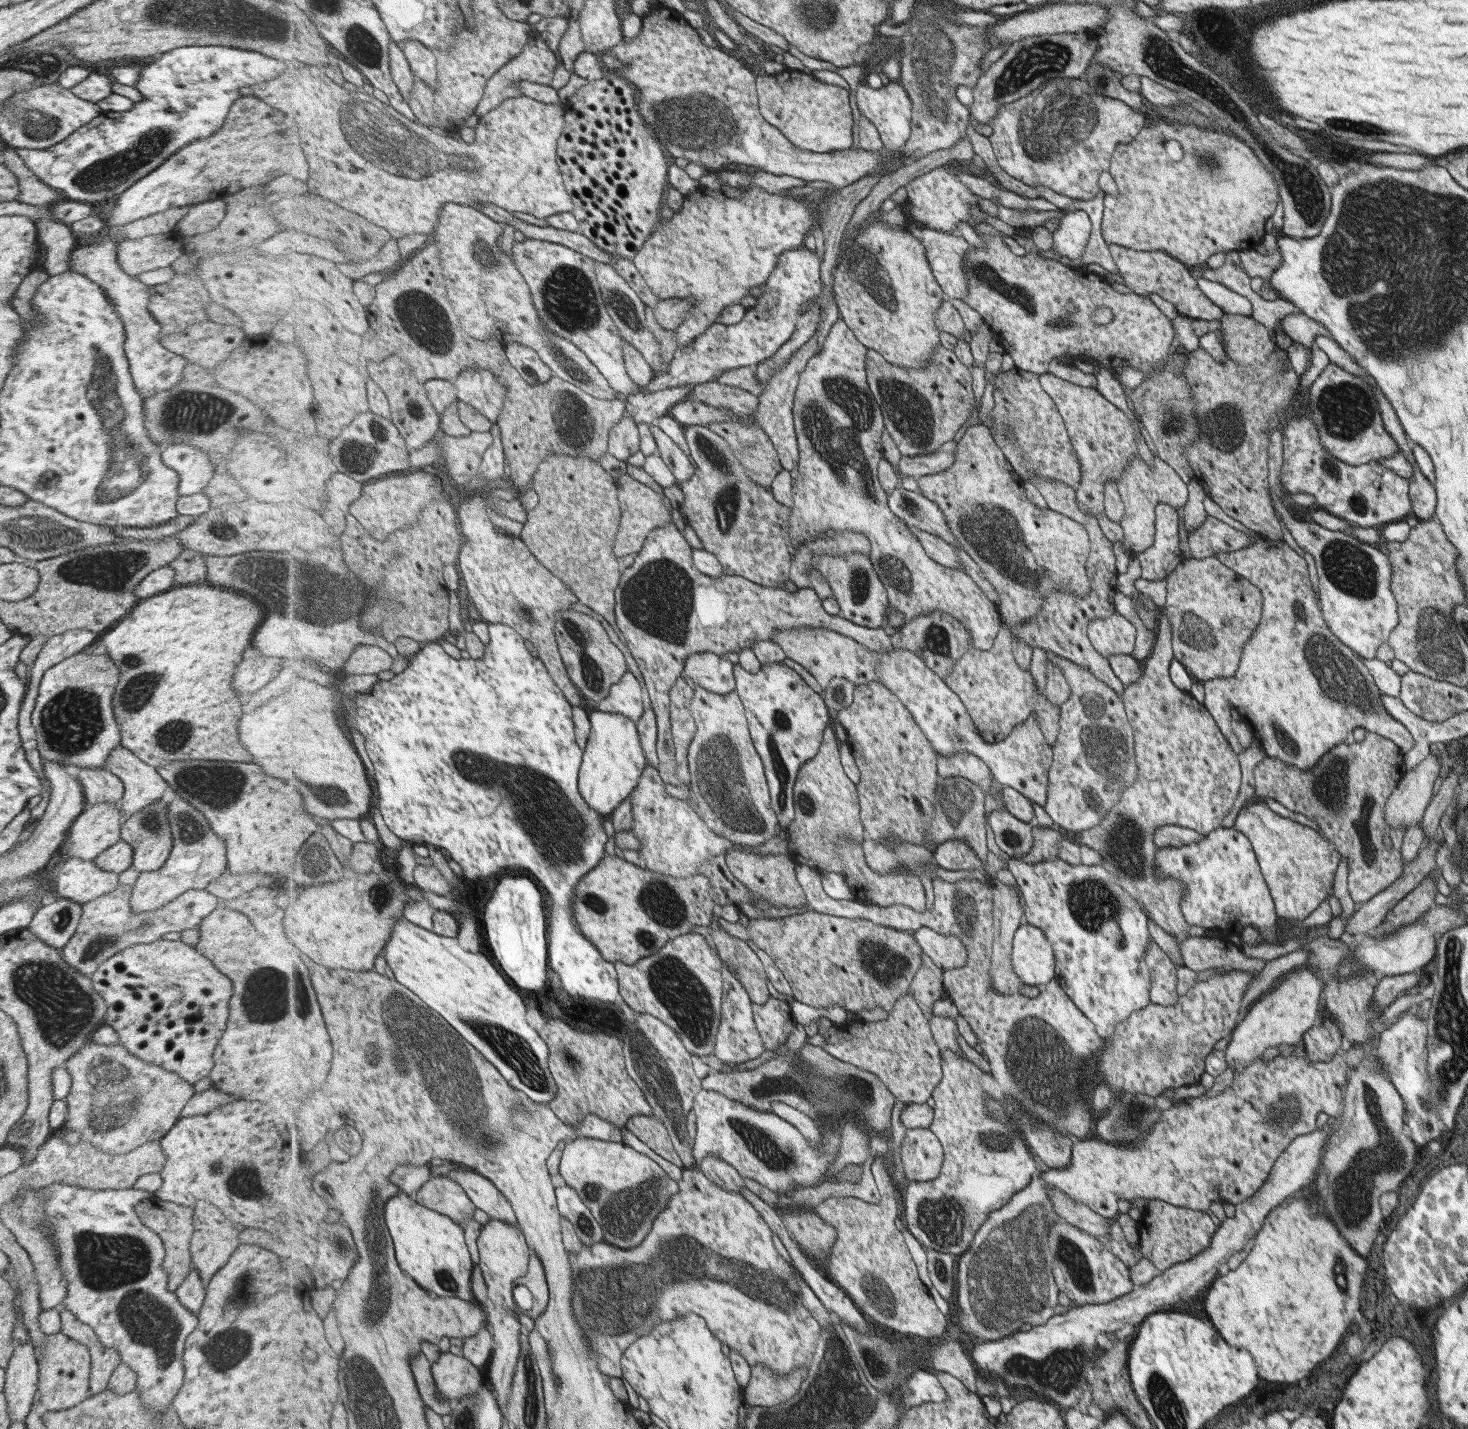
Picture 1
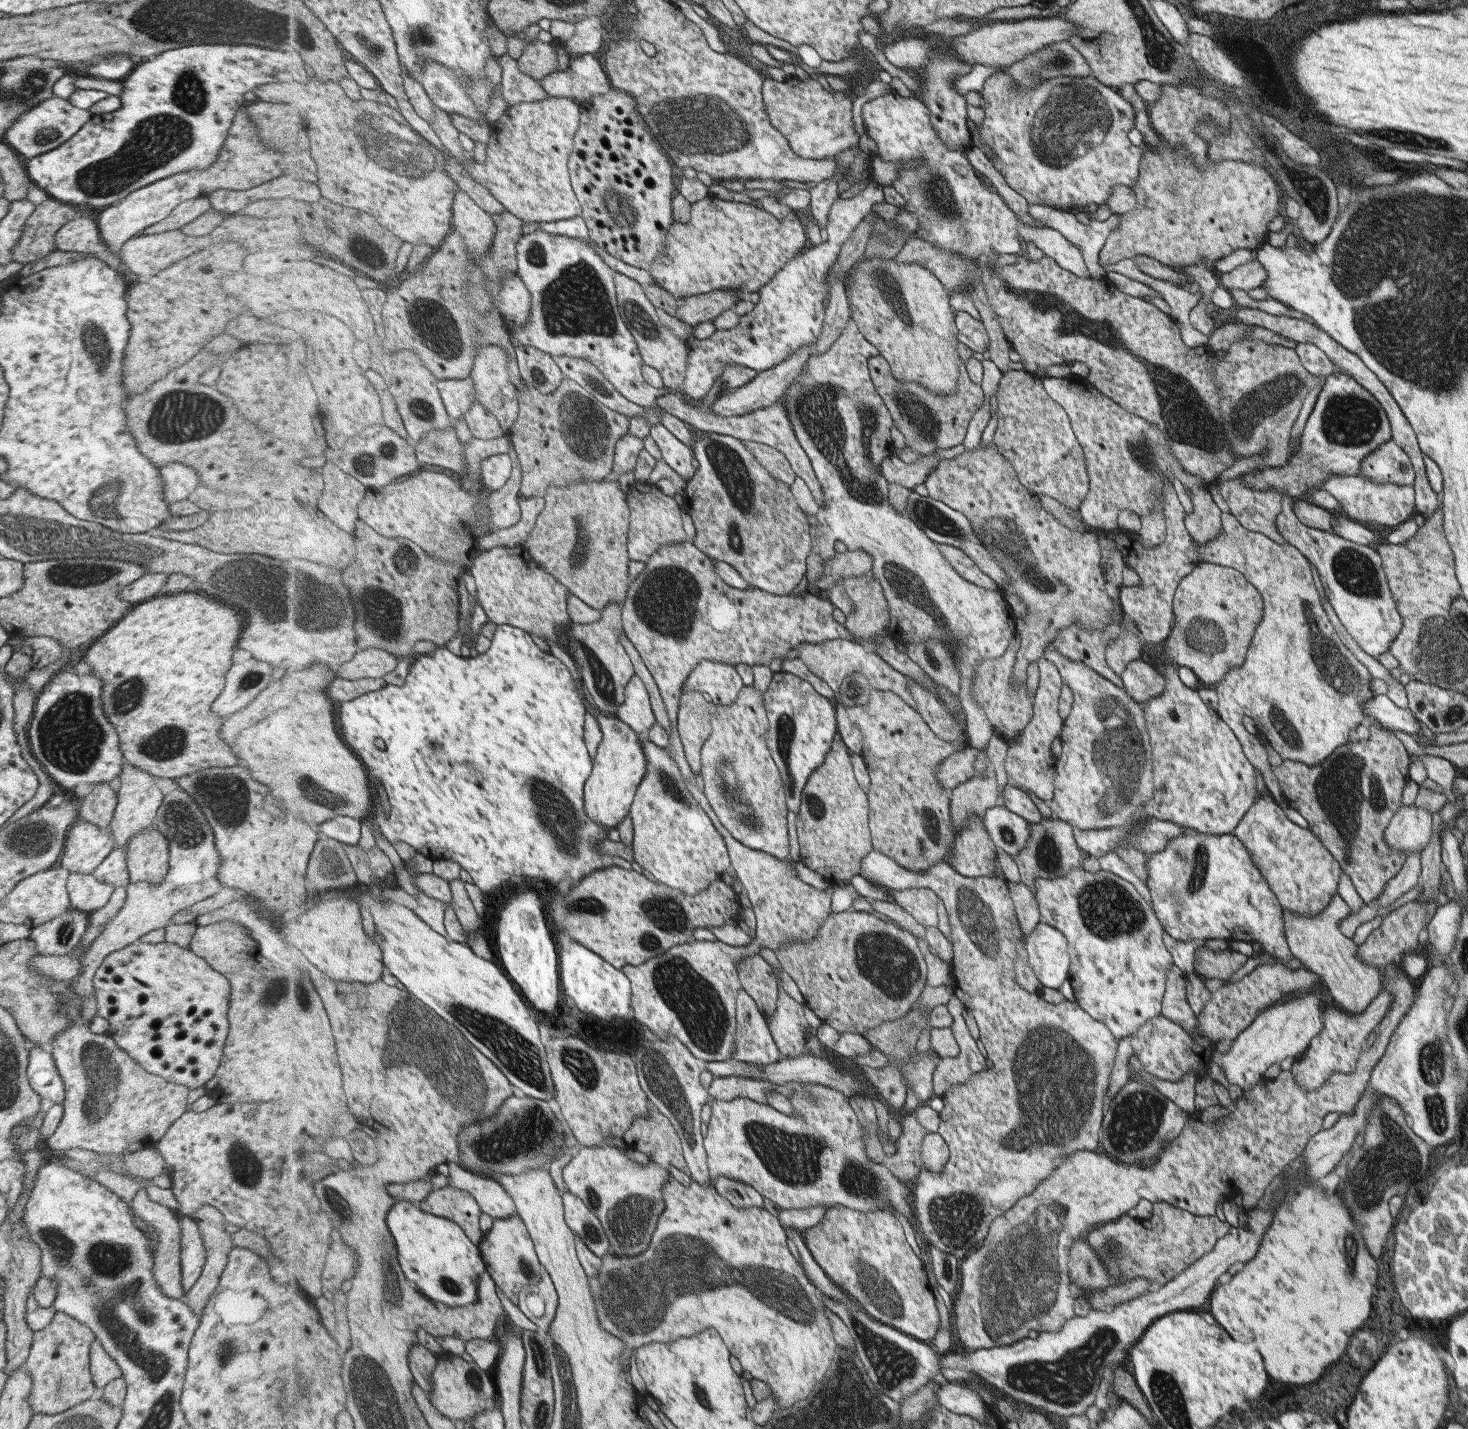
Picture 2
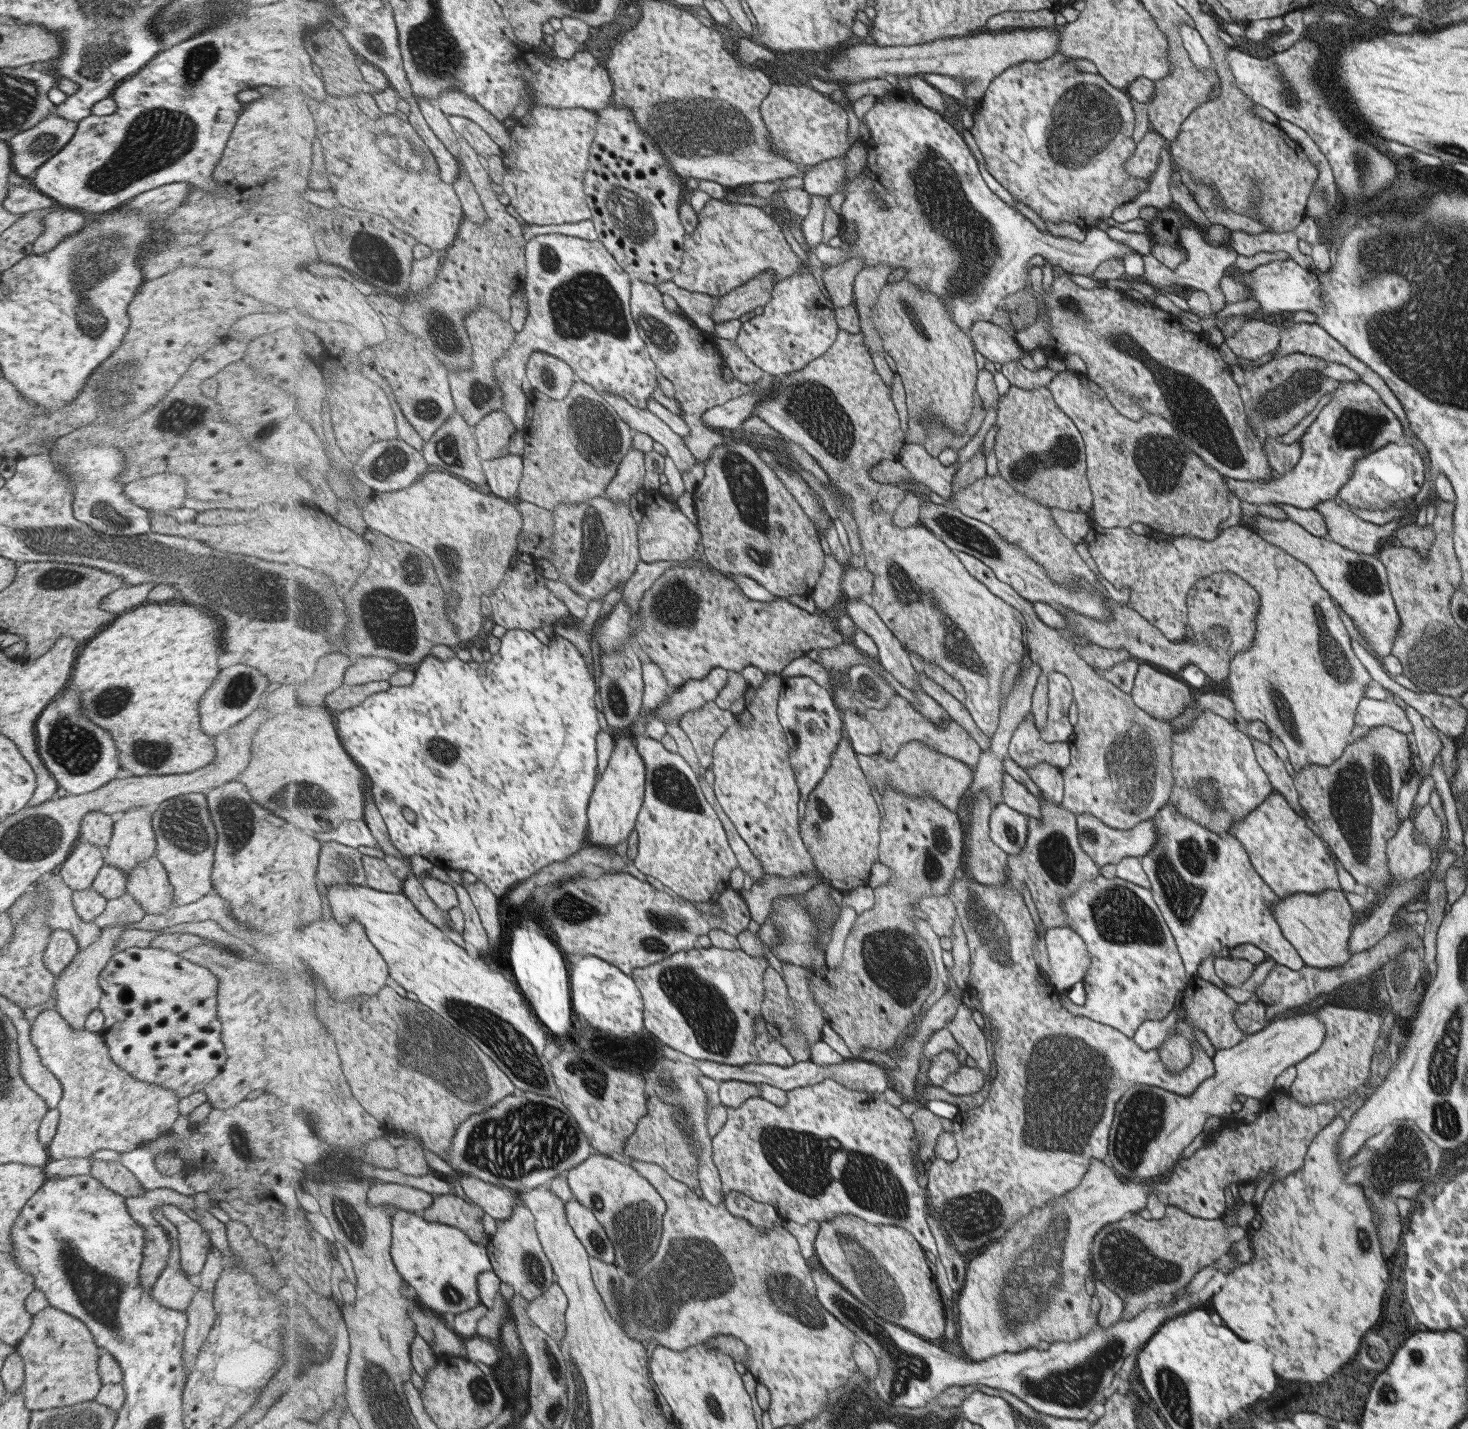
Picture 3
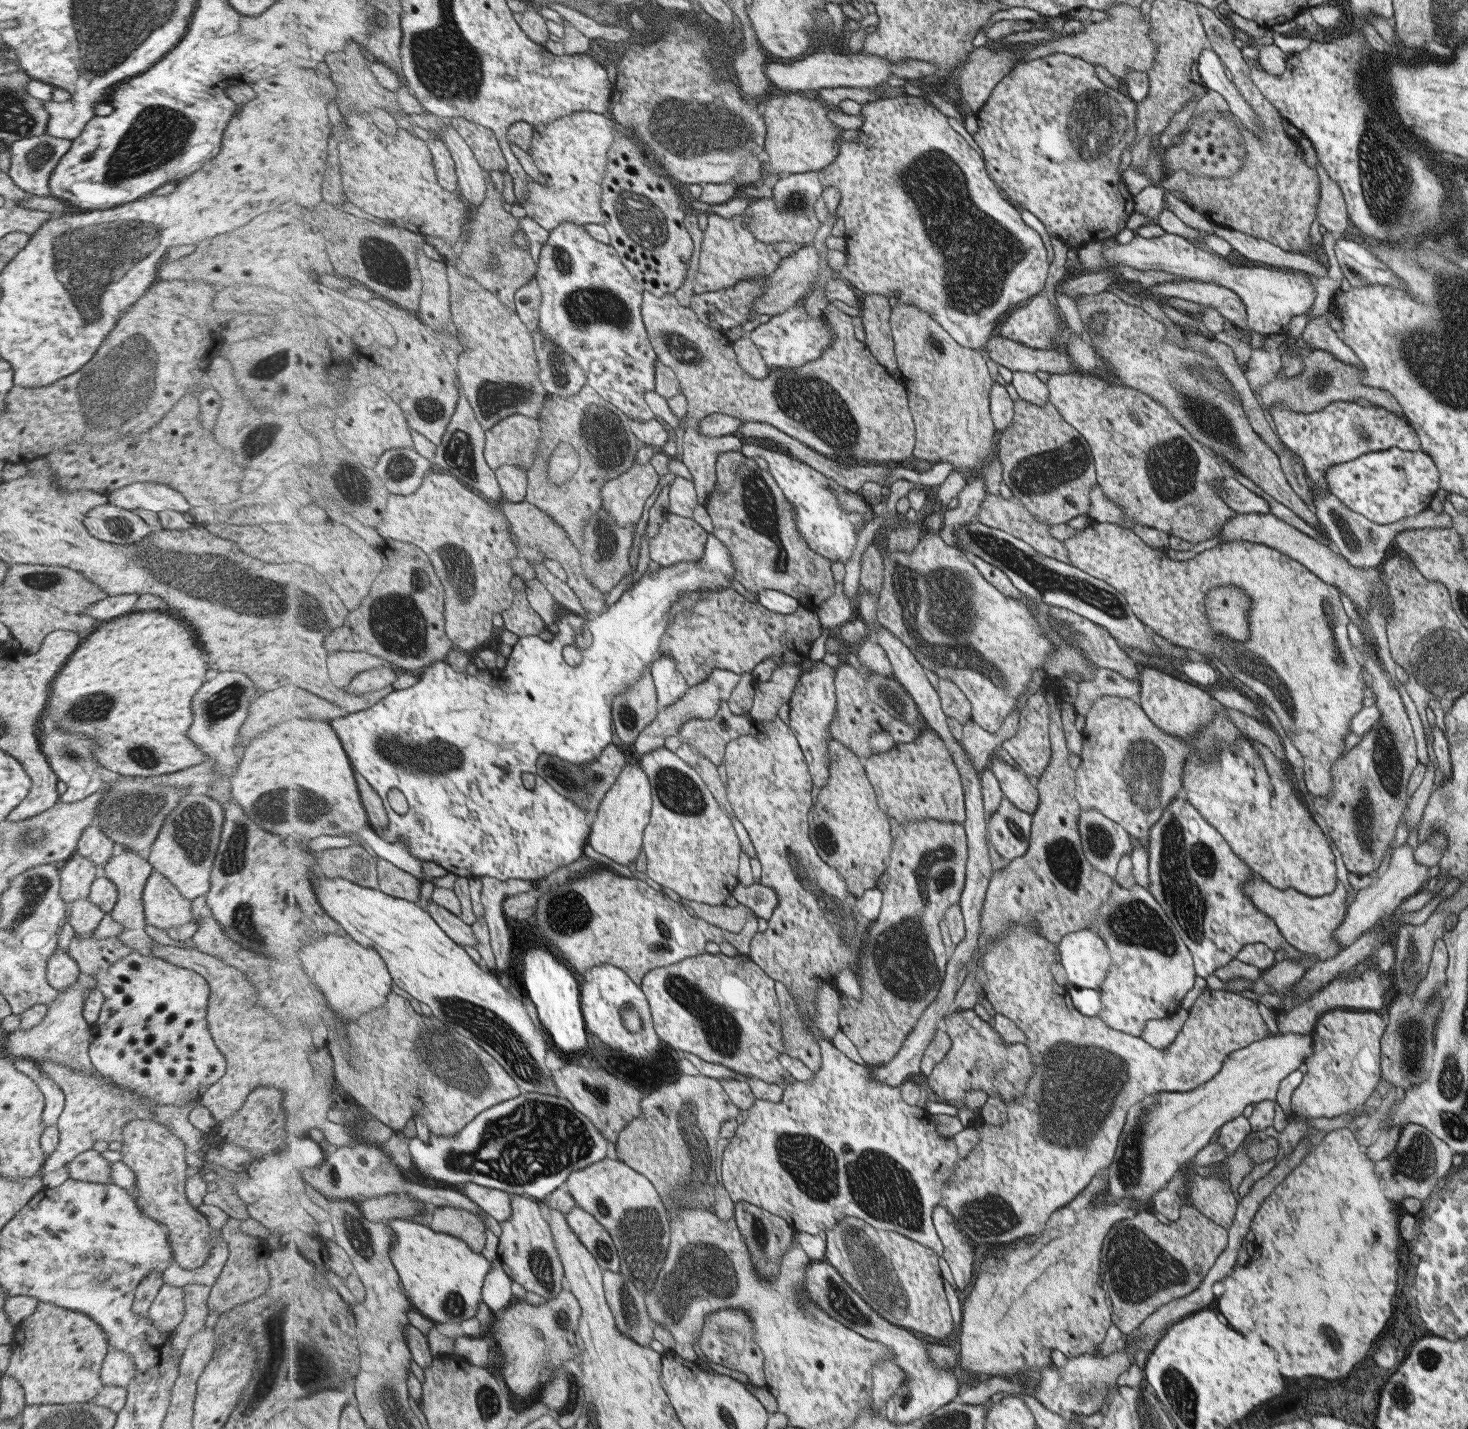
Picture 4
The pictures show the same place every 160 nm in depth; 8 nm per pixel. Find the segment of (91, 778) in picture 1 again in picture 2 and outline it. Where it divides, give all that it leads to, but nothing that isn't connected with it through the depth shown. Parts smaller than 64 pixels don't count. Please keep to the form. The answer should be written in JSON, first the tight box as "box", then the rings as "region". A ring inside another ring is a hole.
{"box":[77,783,116,830],"region":[[[97,783],[81,791],[84,795],[78,802],[77,819],[94,824],[100,830],[106,829],[116,805],[115,793],[107,783]]]}

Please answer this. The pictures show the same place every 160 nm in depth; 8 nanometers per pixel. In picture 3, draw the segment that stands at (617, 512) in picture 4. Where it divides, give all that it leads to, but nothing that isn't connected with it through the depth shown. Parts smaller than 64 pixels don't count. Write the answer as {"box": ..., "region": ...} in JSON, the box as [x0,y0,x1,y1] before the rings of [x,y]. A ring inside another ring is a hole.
{"box":[606,446,647,504],"region":[[[633,446],[621,461],[617,476],[606,490],[606,497],[613,502],[629,504],[633,496],[643,489],[645,476],[647,476],[645,453]]]}

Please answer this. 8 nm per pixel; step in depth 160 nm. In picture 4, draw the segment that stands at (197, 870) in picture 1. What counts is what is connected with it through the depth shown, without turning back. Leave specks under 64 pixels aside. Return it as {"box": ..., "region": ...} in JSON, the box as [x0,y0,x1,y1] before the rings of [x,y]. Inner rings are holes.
{"box":[4,794,223,1072],"region":[[[187,794],[165,816],[147,853],[147,863],[162,874],[185,899],[193,900],[209,890],[209,875],[220,841],[223,814],[217,801],[204,795]],[[80,975],[76,981],[68,986],[63,993],[57,993],[54,1001],[47,1004],[45,1016],[31,1028],[21,1030],[19,1028],[4,1036],[4,1054],[9,1062],[22,1056],[31,1060],[46,1060],[51,1058],[54,1062],[65,1061],[74,1067],[74,1070],[82,1072],[96,1072],[88,1055],[91,1024],[85,1022],[82,1015],[83,1001],[87,998],[87,992],[96,987],[96,977]]]}

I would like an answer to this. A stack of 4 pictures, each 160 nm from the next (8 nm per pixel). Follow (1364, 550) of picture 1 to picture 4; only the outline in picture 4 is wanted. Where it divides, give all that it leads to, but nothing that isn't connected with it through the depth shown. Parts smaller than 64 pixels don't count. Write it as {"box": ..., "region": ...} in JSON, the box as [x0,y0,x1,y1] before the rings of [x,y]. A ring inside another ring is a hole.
{"box":[1216,512,1391,616],"region":[[[1269,512],[1266,514],[1237,514],[1235,518],[1227,520],[1227,523],[1223,523],[1222,527],[1219,527],[1216,536],[1223,543],[1245,540],[1255,544],[1263,544],[1291,557],[1291,560],[1299,561],[1299,564],[1307,567],[1315,576],[1318,576],[1319,580],[1327,581],[1327,584],[1334,584],[1338,591],[1344,592],[1359,614],[1363,614],[1368,609],[1371,595],[1378,598],[1384,616],[1391,612],[1391,602],[1389,602],[1387,586],[1381,579],[1380,567],[1353,568],[1340,554],[1334,552],[1330,545],[1317,541],[1314,537],[1307,536],[1306,533],[1299,532],[1299,529],[1296,529],[1294,525],[1279,520]]]}

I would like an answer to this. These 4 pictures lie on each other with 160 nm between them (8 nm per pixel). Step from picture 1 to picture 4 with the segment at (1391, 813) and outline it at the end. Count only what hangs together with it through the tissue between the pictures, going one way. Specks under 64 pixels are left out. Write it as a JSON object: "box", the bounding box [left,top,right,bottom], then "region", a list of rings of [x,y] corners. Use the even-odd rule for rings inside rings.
{"box":[1333,843,1429,950],"region":[[[1405,843],[1401,846],[1393,846],[1389,865],[1385,872],[1376,878],[1375,884],[1368,885],[1355,891],[1350,908],[1342,920],[1341,926],[1333,932],[1333,937],[1341,950],[1353,944],[1362,932],[1369,933],[1384,916],[1393,917],[1393,912],[1399,904],[1421,890],[1425,885],[1427,870],[1429,868],[1415,863],[1413,850]]]}

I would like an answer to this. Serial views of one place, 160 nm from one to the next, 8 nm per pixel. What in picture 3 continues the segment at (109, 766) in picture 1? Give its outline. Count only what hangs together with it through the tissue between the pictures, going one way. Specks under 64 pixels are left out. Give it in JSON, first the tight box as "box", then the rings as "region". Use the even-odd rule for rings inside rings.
{"box":[103,806,154,879],"region":[[[150,806],[129,808],[112,824],[112,835],[103,850],[103,865],[118,868],[126,879],[139,863],[154,854],[152,810]]]}

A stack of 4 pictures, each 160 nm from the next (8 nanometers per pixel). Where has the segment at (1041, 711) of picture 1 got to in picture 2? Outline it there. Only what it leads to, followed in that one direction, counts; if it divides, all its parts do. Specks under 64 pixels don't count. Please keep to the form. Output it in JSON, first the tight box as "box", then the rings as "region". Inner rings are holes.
{"box":[972,645,1034,740],"region":[[[1010,645],[1001,656],[984,658],[976,668],[976,678],[972,678],[972,697],[982,706],[983,714],[992,726],[992,732],[1003,740],[1017,737],[1034,716],[1033,696],[1027,694],[1026,683],[1018,684],[1013,680],[1015,657],[1015,647]]]}

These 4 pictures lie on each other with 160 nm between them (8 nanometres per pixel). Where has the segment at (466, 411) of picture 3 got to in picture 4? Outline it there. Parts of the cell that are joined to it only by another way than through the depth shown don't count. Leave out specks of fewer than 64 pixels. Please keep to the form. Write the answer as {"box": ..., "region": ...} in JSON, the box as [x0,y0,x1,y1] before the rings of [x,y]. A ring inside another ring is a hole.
{"box":[446,265,549,430],"region":[[[446,265],[451,285],[453,324],[465,346],[459,358],[461,386],[479,422],[489,430],[513,414],[539,418],[549,394],[541,386],[540,362],[528,326],[516,311],[509,310],[484,284],[461,276],[455,265]]]}

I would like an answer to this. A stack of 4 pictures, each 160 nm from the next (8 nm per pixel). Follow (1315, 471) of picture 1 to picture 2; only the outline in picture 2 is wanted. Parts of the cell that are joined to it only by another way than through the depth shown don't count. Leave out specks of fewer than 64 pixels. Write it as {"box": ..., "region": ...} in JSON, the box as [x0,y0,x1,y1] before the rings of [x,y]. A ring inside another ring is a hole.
{"box":[1318,473,1414,529],"region":[[[1360,473],[1353,476],[1332,474],[1318,488],[1329,492],[1341,504],[1341,507],[1337,509],[1337,513],[1357,523],[1381,524],[1384,529],[1388,529],[1407,521],[1407,518],[1413,512],[1414,488],[1409,484],[1407,486],[1389,484],[1388,482],[1373,484],[1366,476],[1361,476]]]}

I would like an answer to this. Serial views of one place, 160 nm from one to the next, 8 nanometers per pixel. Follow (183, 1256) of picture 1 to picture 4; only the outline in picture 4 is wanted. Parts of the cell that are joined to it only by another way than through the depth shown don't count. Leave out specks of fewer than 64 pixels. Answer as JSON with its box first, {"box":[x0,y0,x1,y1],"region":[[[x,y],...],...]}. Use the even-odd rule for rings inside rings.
{"box":[65,1149,184,1333],"region":[[[93,1149],[86,1150],[73,1157],[65,1165],[69,1179],[113,1183],[109,1177],[109,1161]],[[162,1284],[149,1305],[146,1316],[155,1329],[172,1333],[184,1315],[183,1291],[181,1287]]]}

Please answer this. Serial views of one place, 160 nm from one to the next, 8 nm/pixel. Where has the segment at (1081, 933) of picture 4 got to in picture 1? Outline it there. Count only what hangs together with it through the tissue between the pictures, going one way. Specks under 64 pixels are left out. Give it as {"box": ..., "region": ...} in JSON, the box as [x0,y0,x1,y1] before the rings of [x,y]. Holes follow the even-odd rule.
{"box":[1010,922,1055,987],"region":[[[1023,922],[1013,933],[1010,961],[1022,984],[1041,987],[1055,978],[1055,956],[1044,932]]]}

